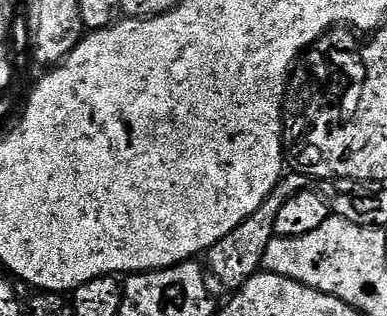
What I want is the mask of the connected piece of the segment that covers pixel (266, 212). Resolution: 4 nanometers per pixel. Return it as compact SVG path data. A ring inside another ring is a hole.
M288 173L276 184L271 195L261 204L261 208L257 208L257 212L253 212L253 216L249 216L241 224L237 224L237 228L233 228L233 232L229 232L229 236L225 236L216 246L206 251L205 260L209 265L210 273L214 277L216 274L231 289L231 292L238 291L239 287L246 284L253 274L260 273L265 248L269 248L269 240L273 240L277 236L275 225L277 224L277 212L281 212L281 204L285 204L285 200L289 200L289 196L293 196L298 190L304 189L304 175L299 174Z

